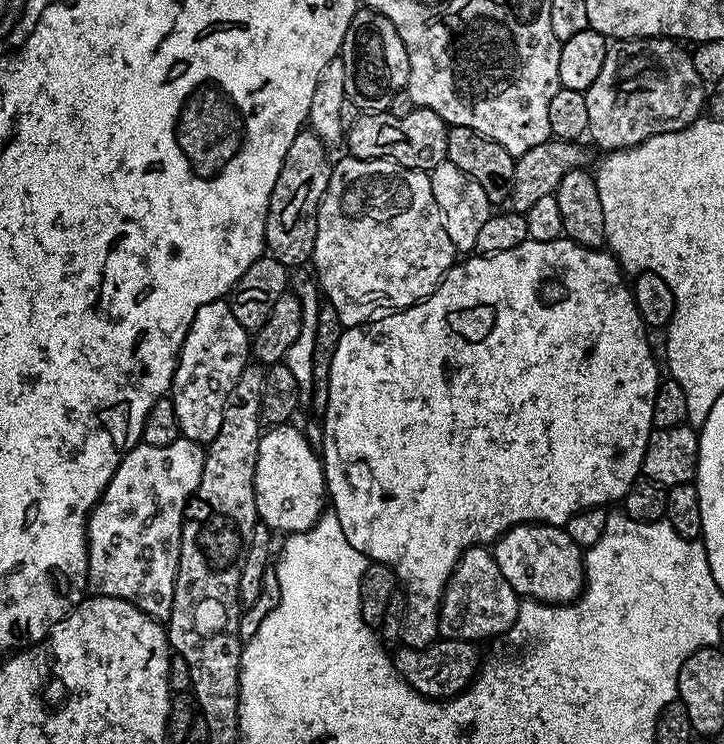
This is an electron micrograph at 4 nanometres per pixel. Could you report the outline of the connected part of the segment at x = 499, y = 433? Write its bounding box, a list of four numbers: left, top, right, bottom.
[322,238,662,648]

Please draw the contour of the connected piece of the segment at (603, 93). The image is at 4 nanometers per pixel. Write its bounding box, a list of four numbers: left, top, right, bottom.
[584,38,706,150]

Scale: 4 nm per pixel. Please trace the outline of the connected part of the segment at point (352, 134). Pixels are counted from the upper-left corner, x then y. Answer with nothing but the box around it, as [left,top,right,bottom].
[346,108,449,173]

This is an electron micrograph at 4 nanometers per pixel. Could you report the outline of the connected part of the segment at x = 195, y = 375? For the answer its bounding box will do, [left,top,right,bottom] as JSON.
[170,299,250,446]

